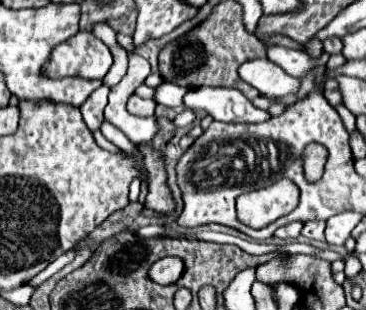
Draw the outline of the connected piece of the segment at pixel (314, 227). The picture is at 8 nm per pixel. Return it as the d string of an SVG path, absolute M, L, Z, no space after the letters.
M311 221L311 223L305 223L303 229L301 229L301 235L305 235L307 239L315 239L315 241L325 241L325 221Z

